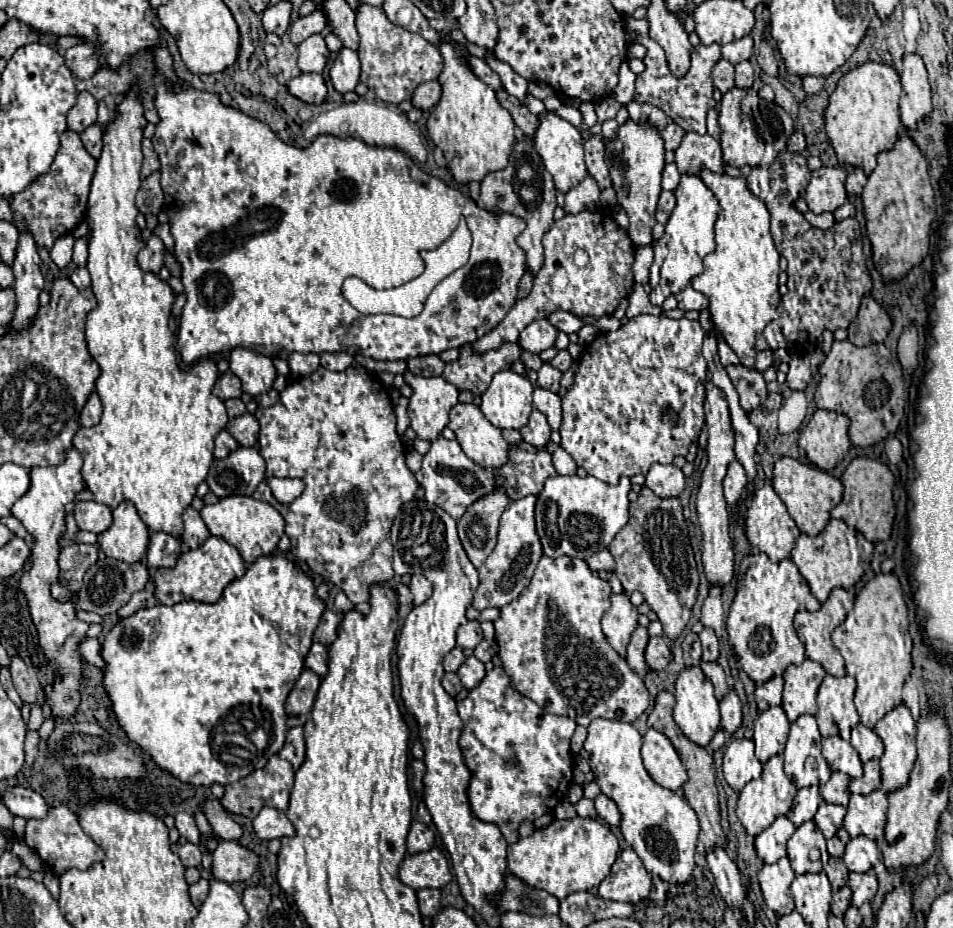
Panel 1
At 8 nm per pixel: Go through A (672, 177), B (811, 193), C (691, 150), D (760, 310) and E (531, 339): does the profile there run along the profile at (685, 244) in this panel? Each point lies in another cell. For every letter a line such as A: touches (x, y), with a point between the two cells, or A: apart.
A: touches (679, 183)
B: apart
C: touches (689, 175)
D: touches (713, 227)
E: apart

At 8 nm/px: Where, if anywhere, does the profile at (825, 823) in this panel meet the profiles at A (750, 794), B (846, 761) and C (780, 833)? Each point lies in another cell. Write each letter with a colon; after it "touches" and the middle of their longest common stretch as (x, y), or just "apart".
A: apart
B: apart
C: apart

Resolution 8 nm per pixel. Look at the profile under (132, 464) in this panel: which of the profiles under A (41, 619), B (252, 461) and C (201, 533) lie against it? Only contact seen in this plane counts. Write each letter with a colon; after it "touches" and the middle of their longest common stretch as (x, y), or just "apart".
A: touches (81, 465)
B: touches (208, 469)
C: touches (182, 520)

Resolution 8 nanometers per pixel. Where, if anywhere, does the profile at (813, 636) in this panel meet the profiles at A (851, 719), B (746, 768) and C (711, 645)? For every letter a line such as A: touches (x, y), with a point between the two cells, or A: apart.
A: touches (836, 676)
B: apart
C: apart

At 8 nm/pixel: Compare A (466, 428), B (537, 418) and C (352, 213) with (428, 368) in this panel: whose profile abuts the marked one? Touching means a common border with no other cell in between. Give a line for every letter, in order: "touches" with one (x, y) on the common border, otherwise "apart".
A: apart
B: apart
C: touches (422, 355)

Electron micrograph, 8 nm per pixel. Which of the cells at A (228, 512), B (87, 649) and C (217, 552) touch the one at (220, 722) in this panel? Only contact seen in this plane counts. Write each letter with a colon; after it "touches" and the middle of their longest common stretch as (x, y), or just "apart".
A: touches (261, 555)
B: touches (102, 655)
C: touches (203, 601)

